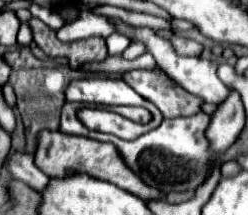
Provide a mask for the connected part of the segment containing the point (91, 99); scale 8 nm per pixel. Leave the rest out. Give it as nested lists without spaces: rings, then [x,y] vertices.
[[[93,77],[93,79],[77,79],[77,81],[71,81],[71,83],[69,83],[69,87],[67,87],[65,95],[67,95],[67,101],[77,101],[77,103],[103,103],[103,105],[139,105],[139,107],[145,107],[145,109],[149,109],[149,113],[151,113],[152,115],[152,119],[150,122],[148,122],[147,124],[141,124],[141,125],[147,125],[147,132],[149,132],[151,129],[157,128],[163,120],[163,116],[159,111],[159,109],[157,109],[157,107],[153,105],[153,103],[147,103],[147,99],[143,99],[141,95],[137,95],[137,93],[135,93],[135,91],[133,91],[133,89],[131,89],[131,87],[129,87],[129,85],[125,83],[125,81],[123,81],[123,79],[101,79],[101,77]]]

